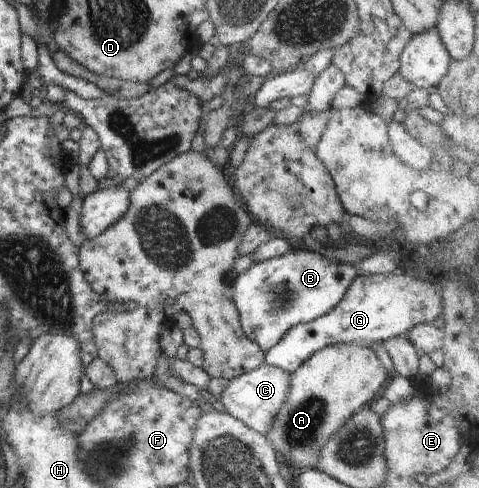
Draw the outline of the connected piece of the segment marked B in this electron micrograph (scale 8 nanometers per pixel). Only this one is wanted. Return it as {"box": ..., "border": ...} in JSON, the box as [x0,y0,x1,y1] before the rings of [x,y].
{"box":[229,249,360,352],"border":[[[304,249],[254,264],[234,279],[229,295],[239,311],[242,331],[250,341],[267,352],[296,325],[310,323],[332,311],[360,276],[354,263],[342,263]]]}

